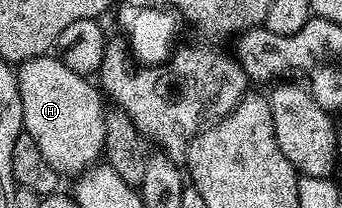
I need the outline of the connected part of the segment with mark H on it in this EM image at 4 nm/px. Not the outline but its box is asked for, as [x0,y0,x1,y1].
[16,54,107,178]

